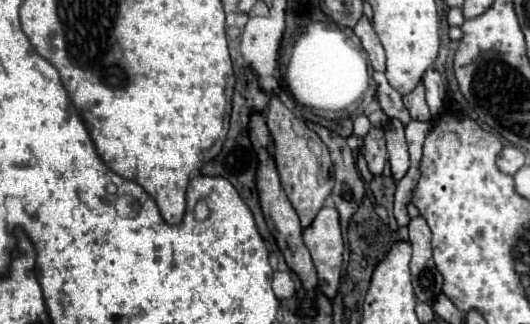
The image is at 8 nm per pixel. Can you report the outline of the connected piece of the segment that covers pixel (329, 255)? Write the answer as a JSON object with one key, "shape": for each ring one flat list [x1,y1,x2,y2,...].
{"shape":[[321,207,311,227,303,229,303,241,317,267,319,289,333,299,339,287,343,263,343,237,337,209]]}

